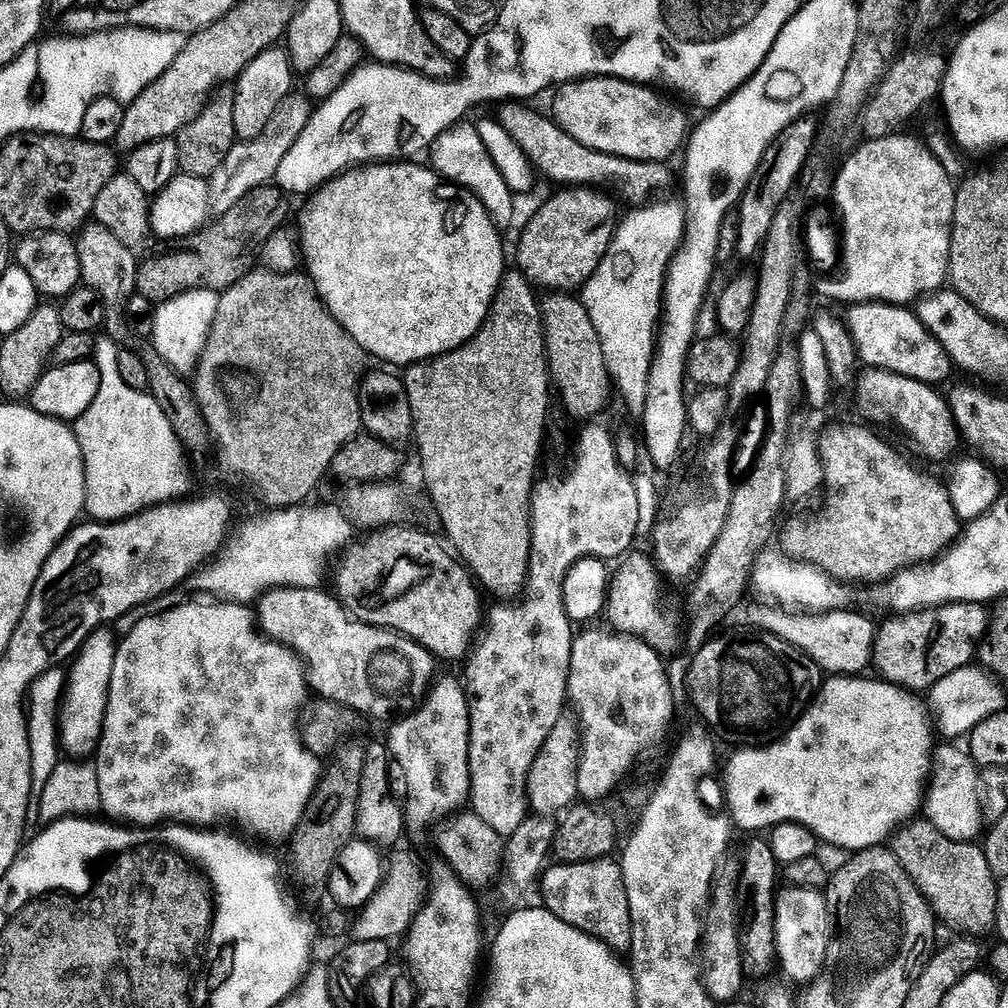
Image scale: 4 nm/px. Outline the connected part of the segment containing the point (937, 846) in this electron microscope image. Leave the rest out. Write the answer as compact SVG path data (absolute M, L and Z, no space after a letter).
M912 822L900 833L900 840L892 845L898 862L906 870L906 874L918 886L918 890L924 895L924 903L932 909L937 921L948 928L953 928L956 934L963 934L968 938L981 938L987 932L991 933L996 927L996 893L998 882L990 874L990 866L986 862L986 854L983 847L976 842L951 840L946 838L930 822L916 824Z

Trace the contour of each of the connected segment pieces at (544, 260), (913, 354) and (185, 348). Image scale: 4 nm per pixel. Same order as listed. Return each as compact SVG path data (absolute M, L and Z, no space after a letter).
M568 186L557 192L560 193L550 197L529 218L516 244L515 267L537 289L548 288L544 290L552 294L568 294L582 289L593 271L594 262L608 254L614 231L612 215L616 208L612 205L613 197L600 190Z
M883 302L853 303L846 315L848 332L856 344L861 365L872 370L893 372L923 384L940 386L954 373L954 365L944 347L932 336L915 311Z
M195 288L192 292L175 296L167 304L161 304L155 309L156 317L152 320L151 343L155 344L158 354L177 372L188 374L191 368L193 371L199 365L212 323L218 314L219 301L219 295L213 289Z

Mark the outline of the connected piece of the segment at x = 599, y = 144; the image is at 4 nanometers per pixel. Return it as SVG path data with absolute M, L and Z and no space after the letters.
M593 76L582 80L573 80L559 85L552 100L552 112L556 125L570 138L582 142L582 146L594 152L605 152L611 156L622 156L625 160L645 162L668 162L676 151L683 149L690 132L690 123L668 100L659 96L659 91L630 80L616 80L612 76Z

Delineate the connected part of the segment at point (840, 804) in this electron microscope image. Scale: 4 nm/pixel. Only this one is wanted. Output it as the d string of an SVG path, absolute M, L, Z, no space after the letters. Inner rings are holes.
M832 676L825 679L818 695L808 705L804 715L788 729L783 738L777 740L767 750L760 746L748 746L737 751L740 753L728 764L728 804L732 807L731 819L739 829L742 827L746 831L752 832L748 834L760 834L763 833L760 832L763 828L771 830L778 824L801 824L810 829L825 844L842 846L849 850L863 850L881 847L884 839L892 831L895 833L897 829L907 825L915 817L912 815L915 814L919 804L921 807L922 797L926 792L926 781L930 776L930 757L933 755L932 732L928 729L929 709L926 707L925 701L923 699L920 701L916 697L919 695L913 694L911 691L898 688L895 684L889 684L880 678L875 678L876 680L864 679L850 676Z

